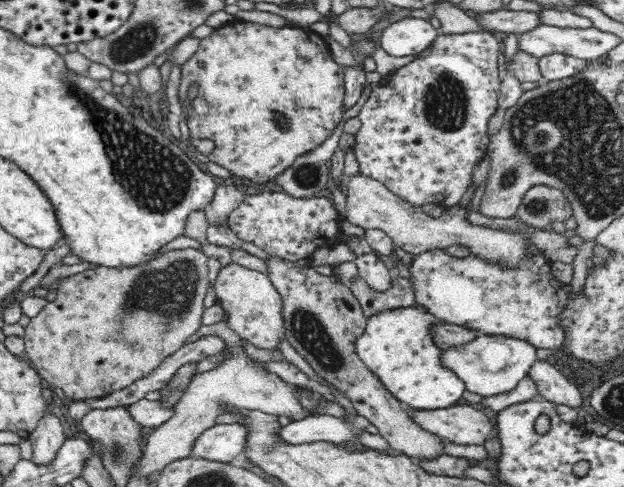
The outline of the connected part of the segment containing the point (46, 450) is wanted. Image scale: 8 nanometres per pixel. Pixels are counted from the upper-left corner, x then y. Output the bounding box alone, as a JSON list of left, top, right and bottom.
[29,412,65,463]

